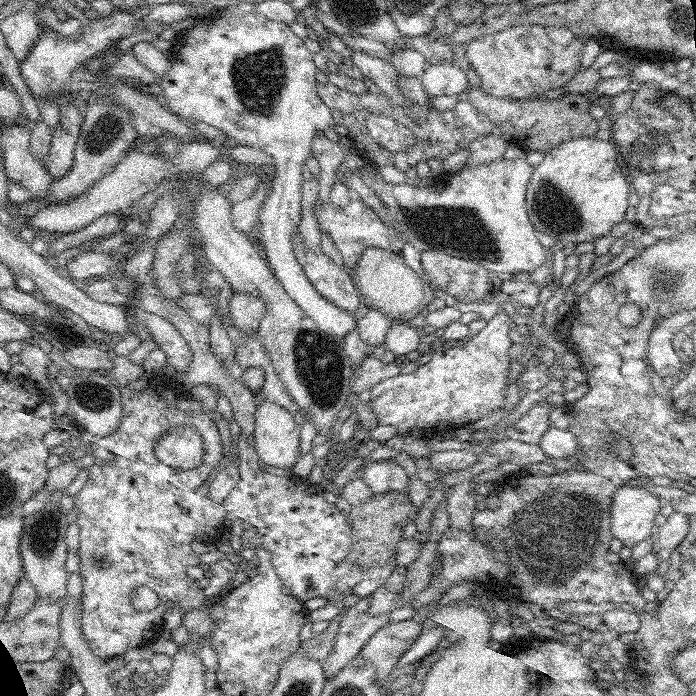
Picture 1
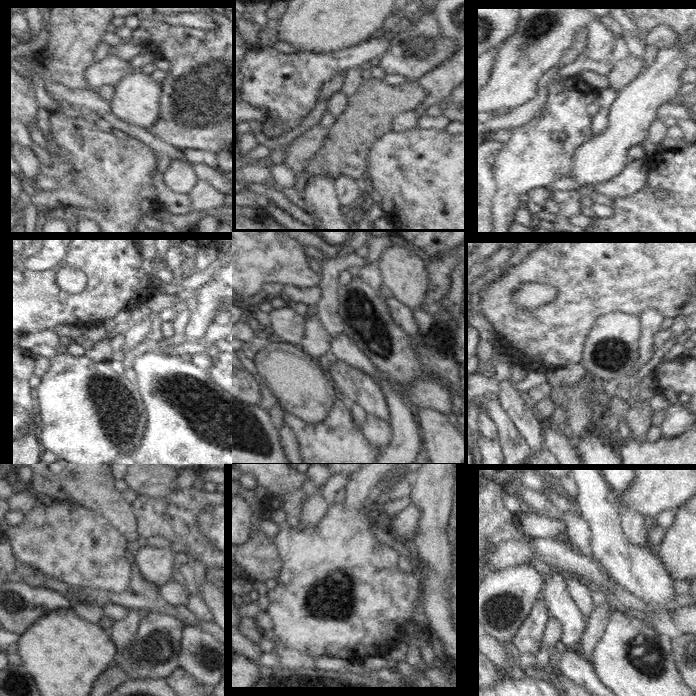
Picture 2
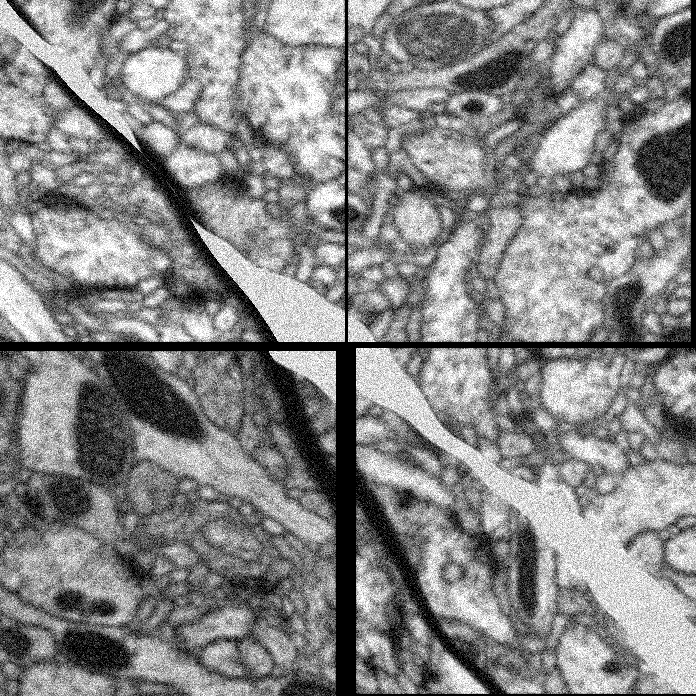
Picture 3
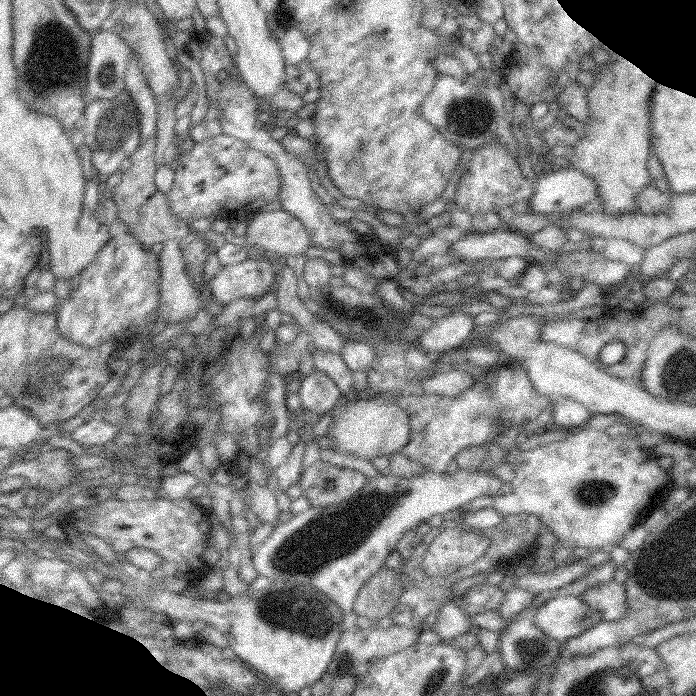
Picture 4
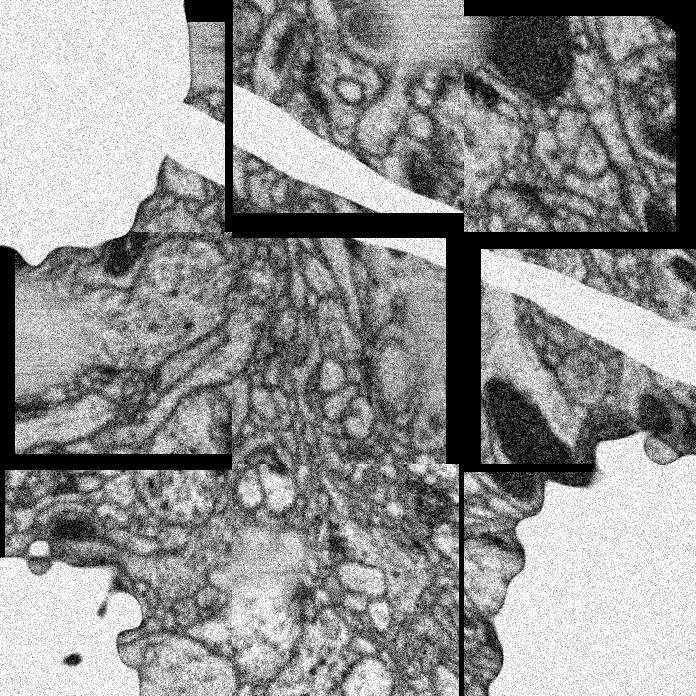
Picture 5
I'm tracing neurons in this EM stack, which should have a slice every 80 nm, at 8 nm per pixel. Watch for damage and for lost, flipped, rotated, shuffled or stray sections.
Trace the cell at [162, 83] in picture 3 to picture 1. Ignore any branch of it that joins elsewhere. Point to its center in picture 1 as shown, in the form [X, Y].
[633, 512]

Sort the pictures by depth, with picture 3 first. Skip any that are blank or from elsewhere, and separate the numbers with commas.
3, 5, 4, 2, 1

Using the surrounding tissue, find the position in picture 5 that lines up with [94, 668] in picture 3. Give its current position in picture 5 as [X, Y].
[670, 215]

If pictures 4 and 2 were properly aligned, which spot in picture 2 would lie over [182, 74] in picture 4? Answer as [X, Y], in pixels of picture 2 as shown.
[535, 97]

